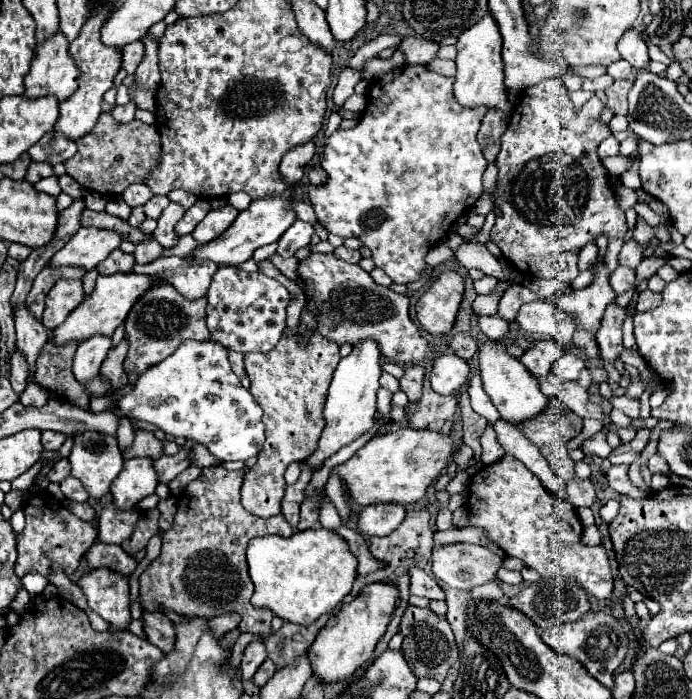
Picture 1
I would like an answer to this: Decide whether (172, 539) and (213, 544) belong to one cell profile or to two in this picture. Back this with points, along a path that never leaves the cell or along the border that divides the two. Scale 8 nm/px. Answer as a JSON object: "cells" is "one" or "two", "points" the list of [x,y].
{"cells":"one","points":[[174,541]]}

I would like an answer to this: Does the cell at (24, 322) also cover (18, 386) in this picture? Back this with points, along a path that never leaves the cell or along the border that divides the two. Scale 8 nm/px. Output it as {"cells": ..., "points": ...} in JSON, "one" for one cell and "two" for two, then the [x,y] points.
{"cells":"two","points":[[16,347],[18,347],[18,349],[21,349],[23,356],[26,357],[26,361],[30,370],[29,380]]}

